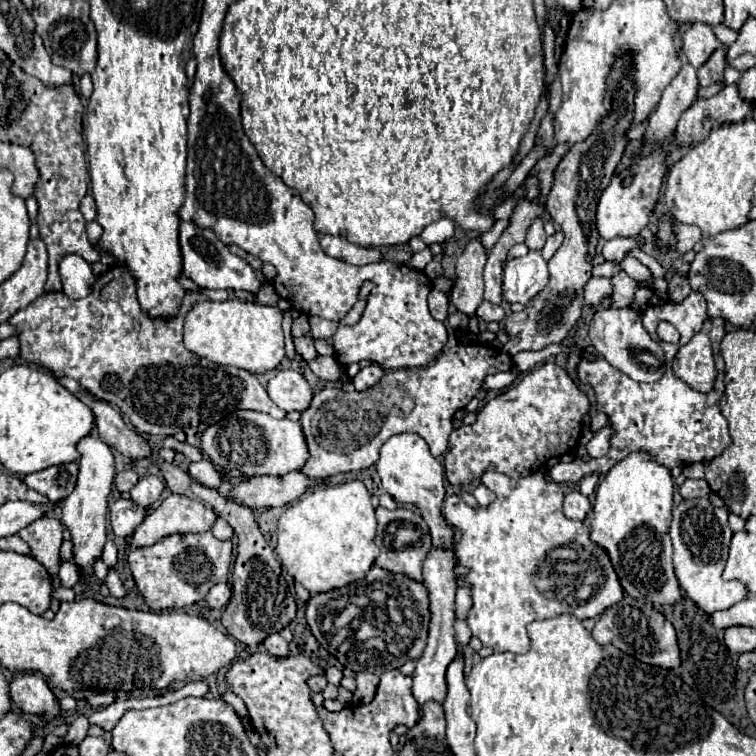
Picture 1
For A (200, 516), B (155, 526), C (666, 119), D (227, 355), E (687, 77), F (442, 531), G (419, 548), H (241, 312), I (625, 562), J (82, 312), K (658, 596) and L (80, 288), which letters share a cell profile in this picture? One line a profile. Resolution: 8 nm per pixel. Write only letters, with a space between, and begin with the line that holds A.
A B
C E
D H
F
G
I K
J
L

